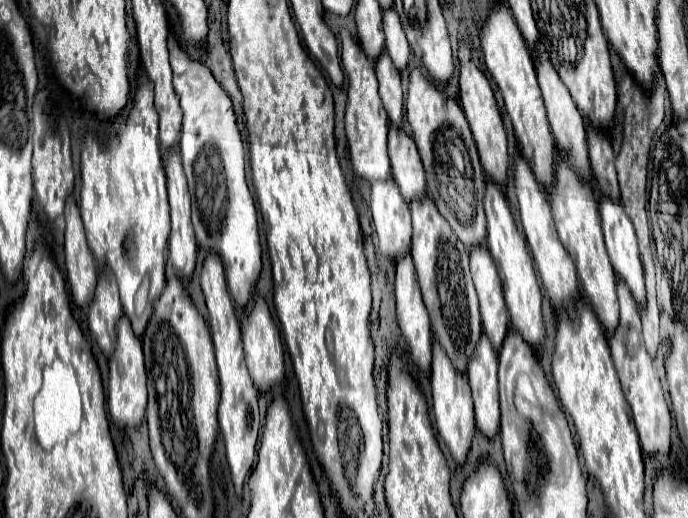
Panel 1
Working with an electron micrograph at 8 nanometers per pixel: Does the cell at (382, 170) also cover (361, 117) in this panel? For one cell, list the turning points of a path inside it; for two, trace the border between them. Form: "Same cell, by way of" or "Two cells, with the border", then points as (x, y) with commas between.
Same cell, by way of (373, 125)

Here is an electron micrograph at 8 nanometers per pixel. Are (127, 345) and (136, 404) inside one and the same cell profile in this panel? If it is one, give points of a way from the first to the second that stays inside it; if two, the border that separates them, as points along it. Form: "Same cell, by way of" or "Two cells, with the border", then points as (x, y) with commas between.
Same cell, by way of (127, 384)

